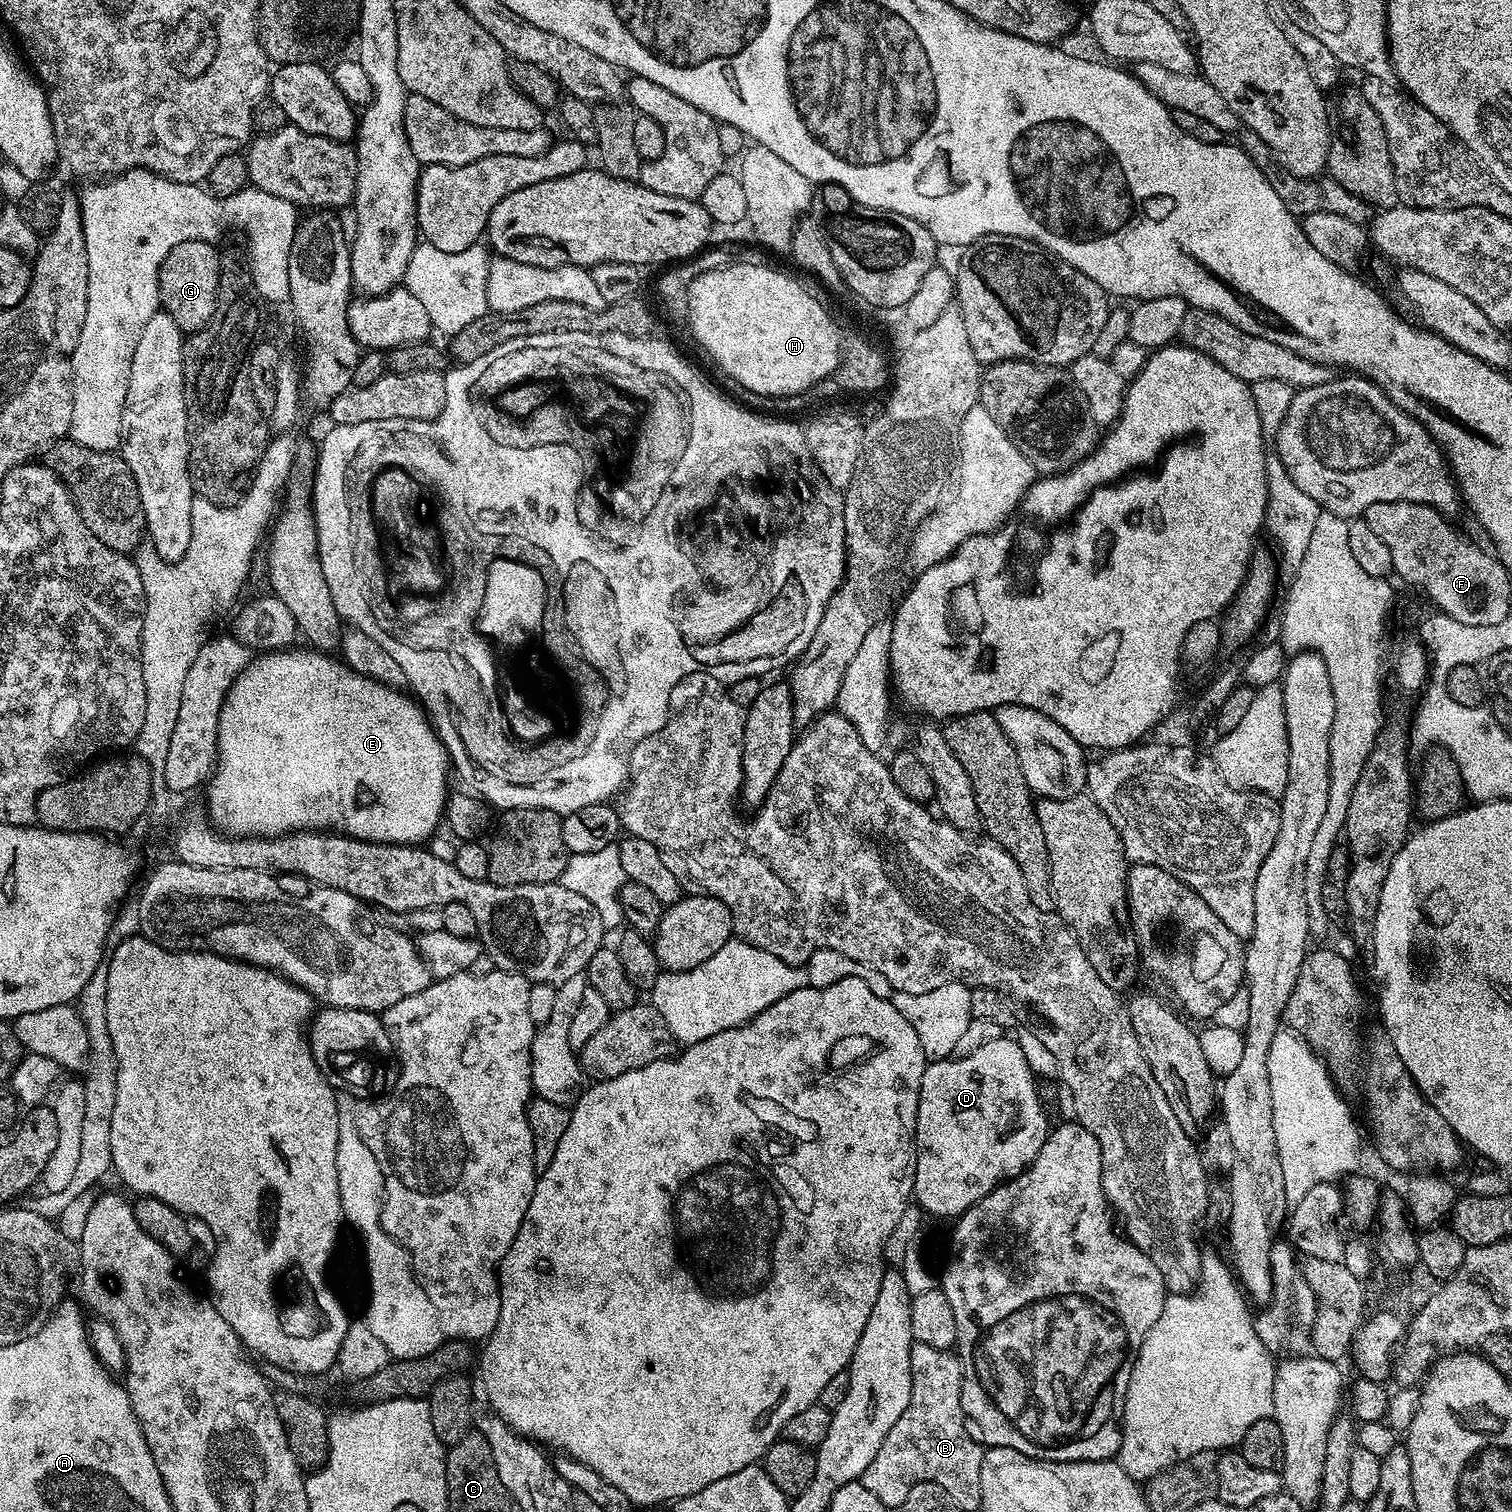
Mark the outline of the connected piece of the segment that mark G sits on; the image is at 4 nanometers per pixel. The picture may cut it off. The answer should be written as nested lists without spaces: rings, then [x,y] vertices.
[[[187,240],[170,254],[160,264],[160,303],[163,311],[178,322],[181,333],[193,334],[200,332],[210,322],[216,309],[218,298],[218,278],[222,261],[216,253],[217,245],[200,240]]]

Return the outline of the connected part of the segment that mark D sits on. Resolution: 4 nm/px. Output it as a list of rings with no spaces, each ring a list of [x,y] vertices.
[[[1012,1038],[990,1042],[969,1056],[933,1060],[925,1067],[916,1115],[914,1200],[929,1217],[961,1216],[1004,1181],[1013,1180],[1032,1165],[1050,1131],[1036,1083],[1037,1077],[1026,1062],[1026,1054],[1022,1054]]]

